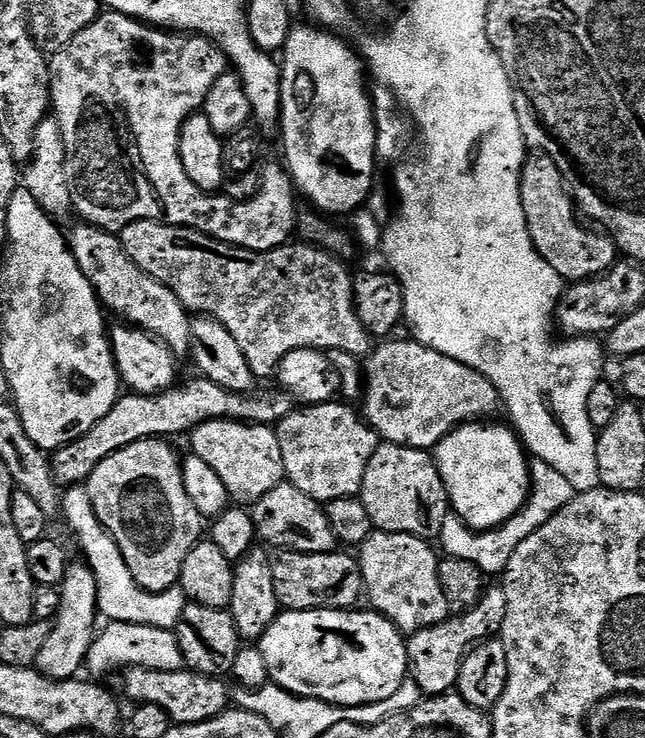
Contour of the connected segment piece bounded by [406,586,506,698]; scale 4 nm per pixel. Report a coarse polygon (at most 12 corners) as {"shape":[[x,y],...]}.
{"shape":[[503,587],[471,611],[411,633],[411,683],[428,698],[456,688],[464,660],[499,633]]}

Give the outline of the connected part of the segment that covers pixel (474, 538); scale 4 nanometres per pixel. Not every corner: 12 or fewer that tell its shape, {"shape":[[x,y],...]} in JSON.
{"shape":[[535,481],[522,511],[478,533],[450,514],[447,557],[501,575],[528,533],[560,512],[559,483]]}

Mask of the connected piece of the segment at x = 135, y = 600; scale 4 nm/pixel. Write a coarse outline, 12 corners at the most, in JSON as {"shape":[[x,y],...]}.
{"shape":[[90,508],[68,514],[107,621],[175,629],[179,586],[140,588]]}

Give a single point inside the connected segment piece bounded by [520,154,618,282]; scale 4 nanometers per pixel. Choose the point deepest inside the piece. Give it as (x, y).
(578, 254)

